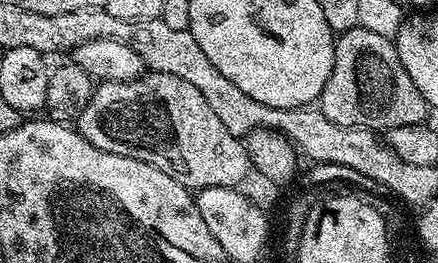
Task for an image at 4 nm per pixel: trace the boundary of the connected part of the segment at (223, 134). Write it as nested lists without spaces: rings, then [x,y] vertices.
[[[144,72],[132,81],[101,81],[91,90],[91,98],[77,118],[77,128],[81,136],[89,139],[93,147],[109,151],[113,155],[125,155],[129,159],[141,159],[165,171],[169,179],[177,179],[186,189],[198,191],[205,187],[239,187],[252,172],[251,160],[247,158],[247,146],[240,138],[225,131],[225,123],[213,115],[213,107],[205,103],[201,91],[177,75]]]

